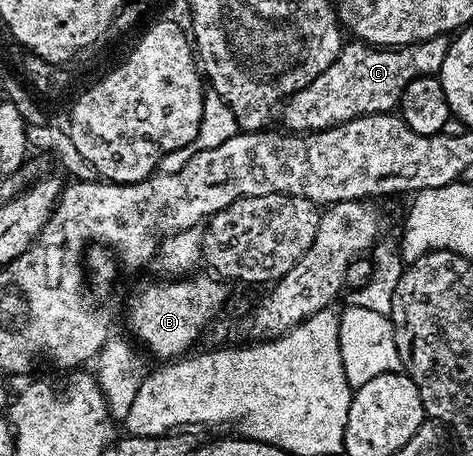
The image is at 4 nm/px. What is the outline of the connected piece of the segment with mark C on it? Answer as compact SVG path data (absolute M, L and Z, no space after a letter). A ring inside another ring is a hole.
M444 35L434 37L433 39L425 39L418 41L412 45L397 45L394 47L376 47L374 45L365 45L362 41L355 39L350 43L344 44L343 50L337 55L337 59L333 59L333 63L329 63L329 67L321 75L317 75L317 79L313 79L313 83L309 83L309 87L305 87L301 91L294 93L293 96L287 98L281 109L281 117L283 113L282 128L288 133L320 133L323 129L331 129L335 125L344 125L346 121L351 121L354 117L368 117L371 113L390 113L398 106L401 95L405 91L405 87L409 87L409 83L418 77L434 77L441 71L441 63L445 63L445 55L449 55L449 47L452 38Z

